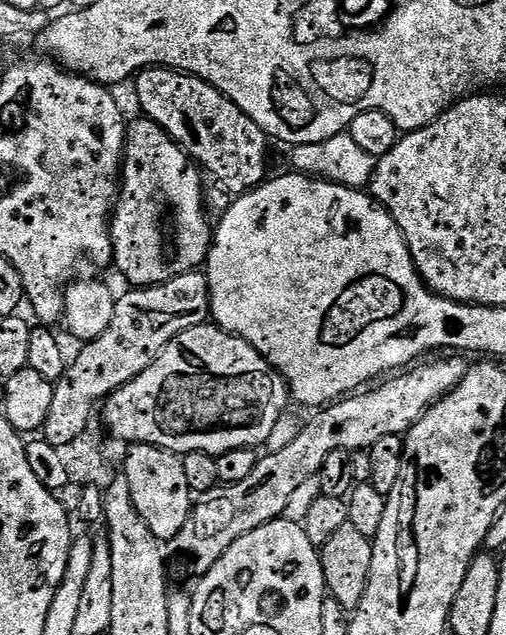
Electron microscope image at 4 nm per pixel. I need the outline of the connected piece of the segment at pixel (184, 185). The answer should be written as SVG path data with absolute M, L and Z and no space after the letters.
M138 117L128 127L128 142L124 156L124 182L112 216L111 238L114 240L113 266L134 289L157 287L171 278L162 252L162 227L158 224L158 191L178 218L178 259L183 272L201 268L212 243L212 223L206 220L202 204L202 175L185 150L159 124Z

